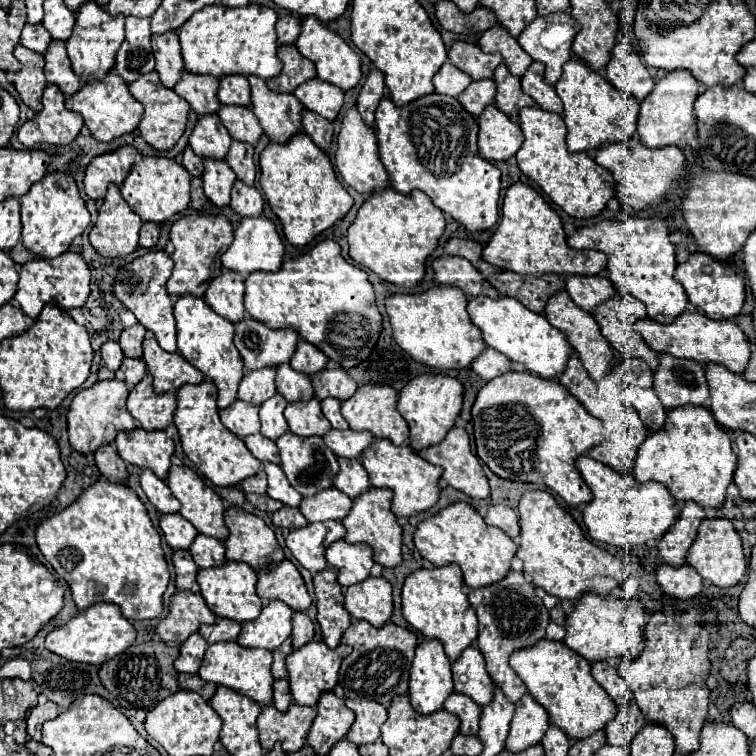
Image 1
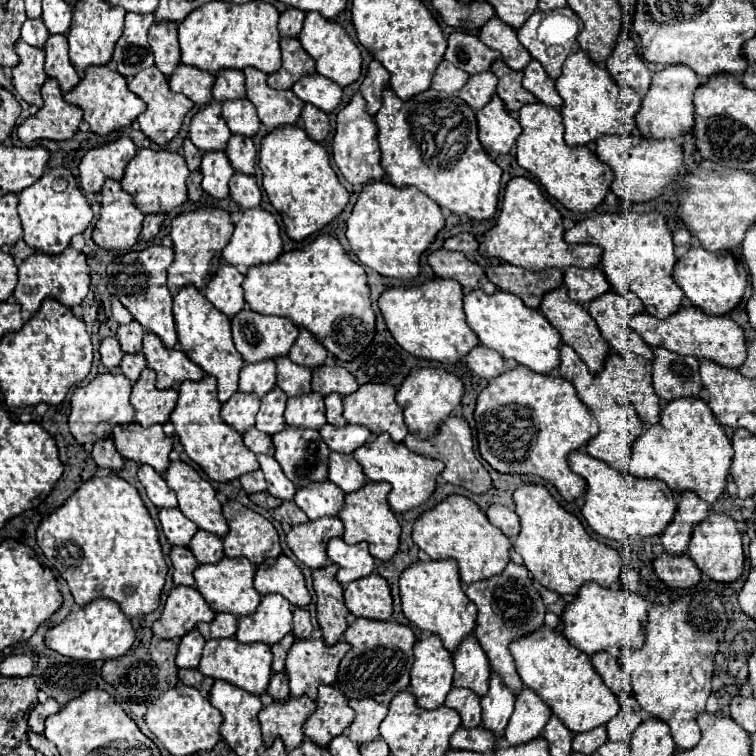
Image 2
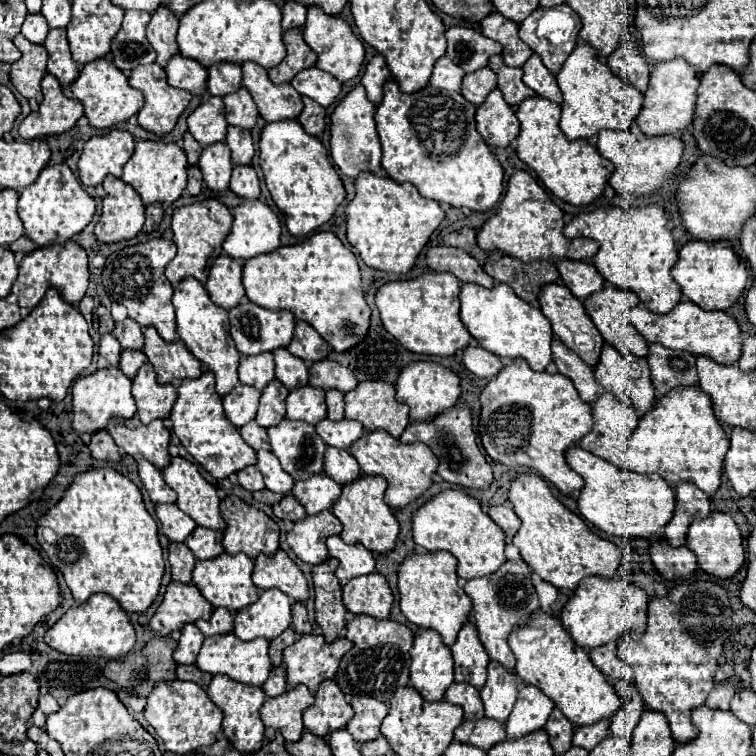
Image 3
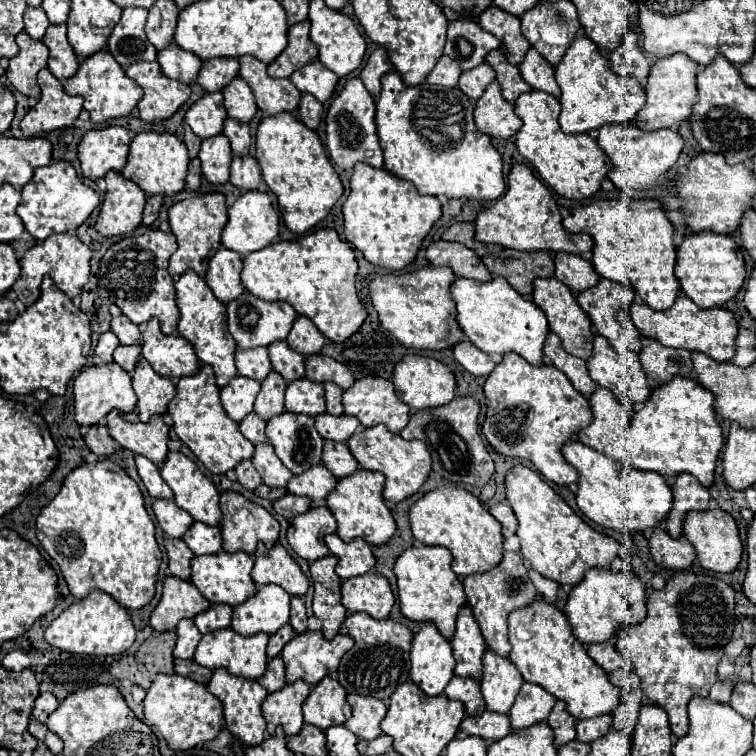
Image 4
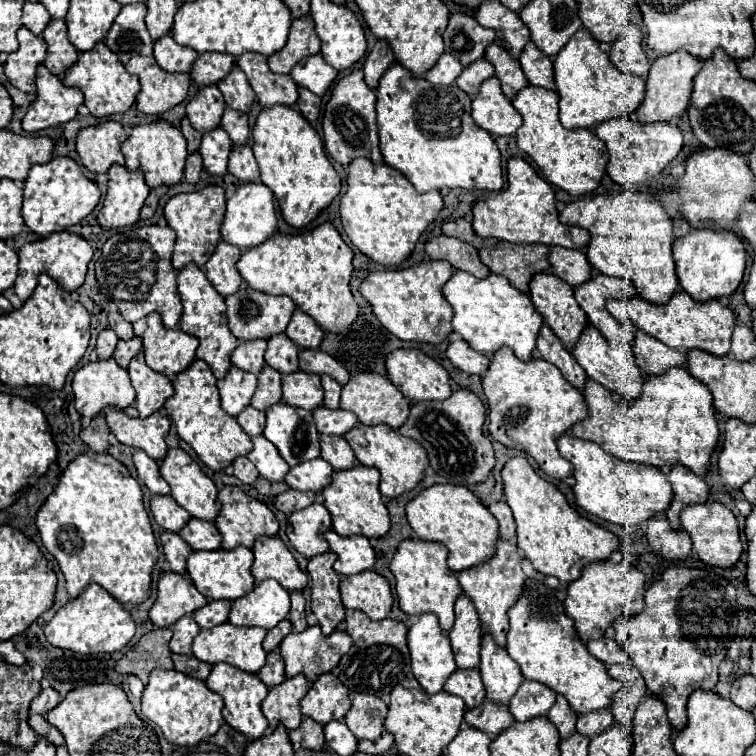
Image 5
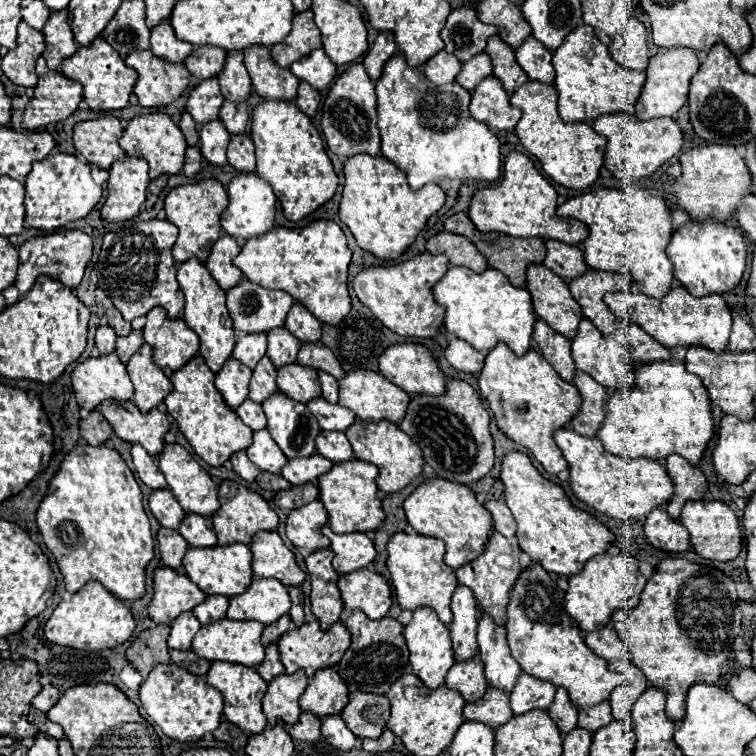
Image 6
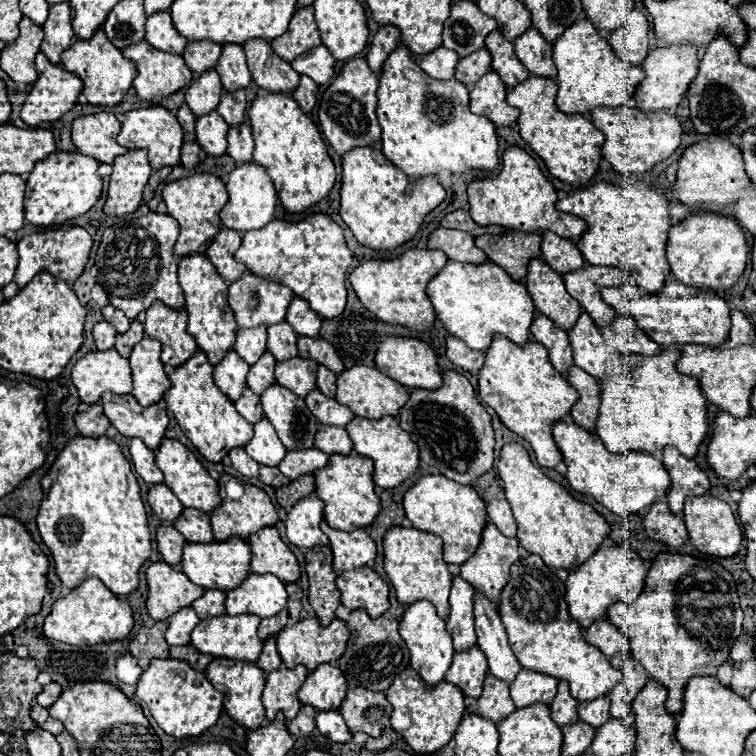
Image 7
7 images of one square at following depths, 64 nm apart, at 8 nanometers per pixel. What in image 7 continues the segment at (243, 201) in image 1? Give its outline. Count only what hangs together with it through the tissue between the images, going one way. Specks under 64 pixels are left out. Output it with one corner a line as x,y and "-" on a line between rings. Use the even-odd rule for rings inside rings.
248,124
230,128
228,132
228,150
226,154
234,158
234,162
252,162
252,152
254,152
254,140
252,140
252,130

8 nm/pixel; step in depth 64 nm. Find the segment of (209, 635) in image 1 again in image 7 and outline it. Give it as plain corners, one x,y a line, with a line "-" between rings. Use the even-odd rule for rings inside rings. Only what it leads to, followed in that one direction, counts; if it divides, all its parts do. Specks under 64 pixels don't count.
206,590
204,596
198,598
192,604
192,608
194,608
194,612
198,614
200,620
212,618
212,616
220,616
220,614
226,612
226,608
224,608
224,596
226,594
220,592
220,590

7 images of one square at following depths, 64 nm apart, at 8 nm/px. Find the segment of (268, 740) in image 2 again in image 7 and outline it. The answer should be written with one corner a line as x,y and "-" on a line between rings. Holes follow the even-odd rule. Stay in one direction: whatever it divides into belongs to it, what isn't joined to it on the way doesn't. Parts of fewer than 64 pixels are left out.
298,666
294,670
280,668
266,676
266,688
264,688
264,708
266,718
272,722
276,718
276,712
284,712
286,720
294,720
300,710
298,690
302,688
304,680
308,676
308,670

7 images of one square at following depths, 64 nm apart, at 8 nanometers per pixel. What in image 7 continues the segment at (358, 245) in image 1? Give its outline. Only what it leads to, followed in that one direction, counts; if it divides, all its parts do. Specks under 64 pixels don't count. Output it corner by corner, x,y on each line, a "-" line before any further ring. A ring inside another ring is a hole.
364,146
364,148
354,148
354,150
346,152
342,158
342,190
340,190
340,196
342,196
340,218
352,230
356,240
362,246
372,248
372,250
394,250
394,248
402,246
404,242
408,242
416,236
424,216
428,212
432,212
438,204
442,204
442,200
446,198
446,190
440,186
436,176
428,176
416,184
410,184
408,176
400,168
396,168
382,154
380,148
376,148
376,146
366,148

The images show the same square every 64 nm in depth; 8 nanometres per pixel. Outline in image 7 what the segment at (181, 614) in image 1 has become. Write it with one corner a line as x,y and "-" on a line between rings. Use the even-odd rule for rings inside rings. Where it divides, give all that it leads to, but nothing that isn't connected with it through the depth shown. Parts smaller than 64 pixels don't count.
156,562
146,570
148,576
148,614
152,620
168,620
172,614
176,614
180,608
190,606
194,600
198,600
204,590
196,584
192,584
180,570
174,566
168,566
166,562

